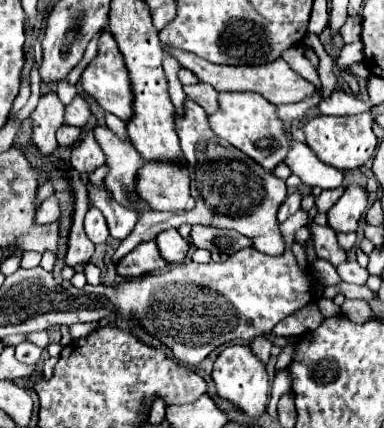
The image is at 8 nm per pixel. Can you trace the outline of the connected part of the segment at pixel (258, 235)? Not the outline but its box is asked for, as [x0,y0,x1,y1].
[114,99,286,263]

